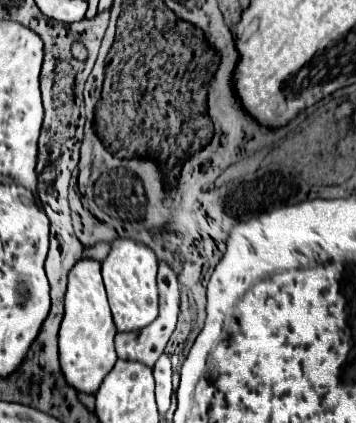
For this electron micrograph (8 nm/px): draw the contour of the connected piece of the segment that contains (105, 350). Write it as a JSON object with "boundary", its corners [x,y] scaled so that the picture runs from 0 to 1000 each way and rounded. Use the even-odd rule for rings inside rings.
{"boundary":[[[233,608],[194,641],[194,669],[183,693],[183,745],[166,778],[166,844],[171,872],[194,910],[216,924],[267,929],[289,891],[317,872],[329,839],[317,825],[317,797],[329,778],[312,754],[312,735],[295,702],[295,678],[284,660],[284,622]]]}

